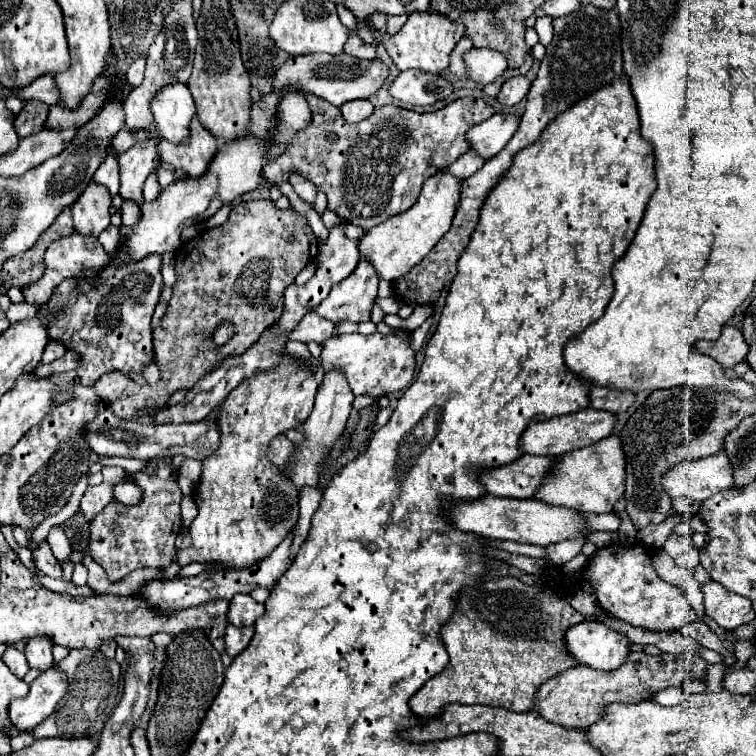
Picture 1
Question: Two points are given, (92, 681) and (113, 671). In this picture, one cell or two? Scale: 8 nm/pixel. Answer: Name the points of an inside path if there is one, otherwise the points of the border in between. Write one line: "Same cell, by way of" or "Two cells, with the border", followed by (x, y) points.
Same cell, by way of (115, 676)

